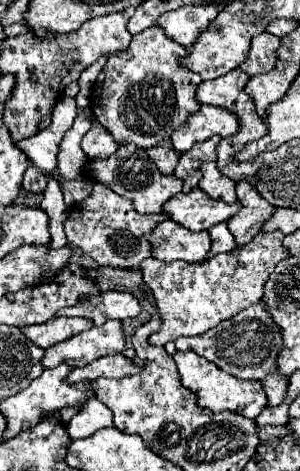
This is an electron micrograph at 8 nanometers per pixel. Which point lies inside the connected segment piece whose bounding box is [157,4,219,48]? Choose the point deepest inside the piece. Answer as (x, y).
(182, 25)

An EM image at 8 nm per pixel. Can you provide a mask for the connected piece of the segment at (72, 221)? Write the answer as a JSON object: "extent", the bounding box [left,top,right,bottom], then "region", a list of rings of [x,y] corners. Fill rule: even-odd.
{"extent":[65,184,163,268],"region":[[[95,184],[91,196],[69,210],[69,216],[65,220],[65,234],[71,248],[83,250],[99,266],[139,268],[139,264],[151,256],[147,242],[143,242],[143,234],[147,234],[147,230],[153,230],[159,222],[163,222],[163,214],[141,216],[133,210],[131,200],[119,198],[119,194],[103,184]]]}

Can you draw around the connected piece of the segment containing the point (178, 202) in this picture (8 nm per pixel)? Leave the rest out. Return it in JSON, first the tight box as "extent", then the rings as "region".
{"extent":[163,188,239,230],"region":[[[193,188],[189,194],[179,192],[163,204],[163,214],[187,230],[209,230],[211,226],[229,220],[237,212],[239,202],[223,206],[223,202],[207,198],[207,194],[203,194],[199,188]]]}

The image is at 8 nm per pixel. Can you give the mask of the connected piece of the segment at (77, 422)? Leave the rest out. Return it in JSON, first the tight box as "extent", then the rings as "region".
{"extent":[67,398,113,438],"region":[[[91,398],[83,404],[83,410],[79,416],[71,418],[67,422],[67,432],[71,432],[71,438],[87,438],[95,434],[99,428],[109,428],[113,424],[113,414],[103,402],[97,398]]]}

